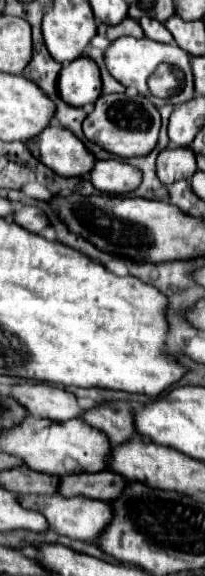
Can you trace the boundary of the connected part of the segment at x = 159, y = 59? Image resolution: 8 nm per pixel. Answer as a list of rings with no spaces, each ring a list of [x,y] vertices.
[[[119,37],[117,41],[113,41],[107,49],[105,49],[105,65],[107,71],[125,87],[135,87],[143,97],[151,99],[153,95],[147,89],[147,77],[155,71],[157,63],[171,63],[177,65],[183,73],[189,71],[189,55],[177,47],[177,45],[161,45],[157,41],[149,41],[147,37]]]

